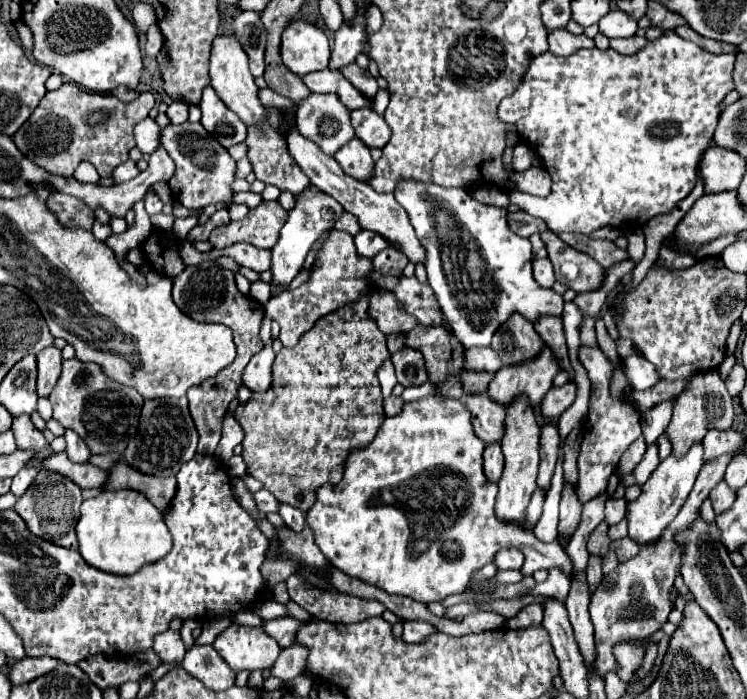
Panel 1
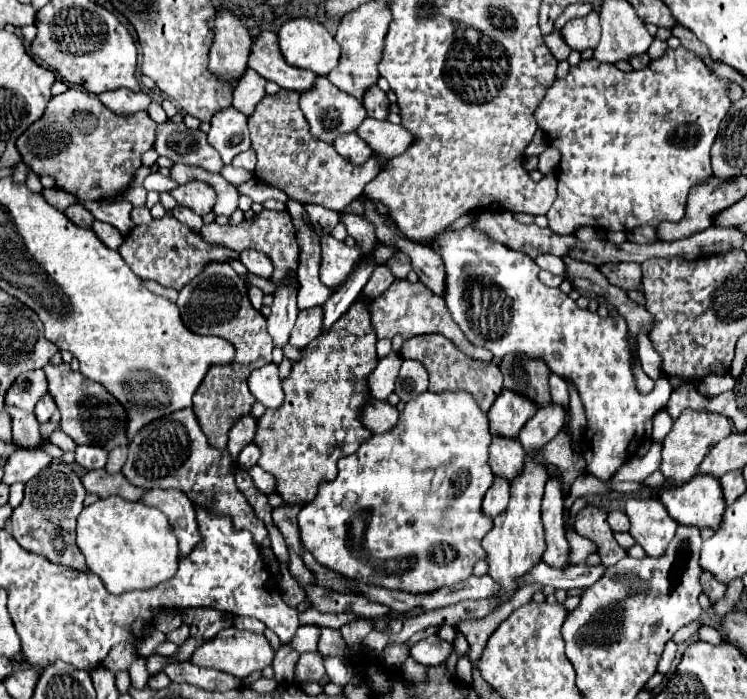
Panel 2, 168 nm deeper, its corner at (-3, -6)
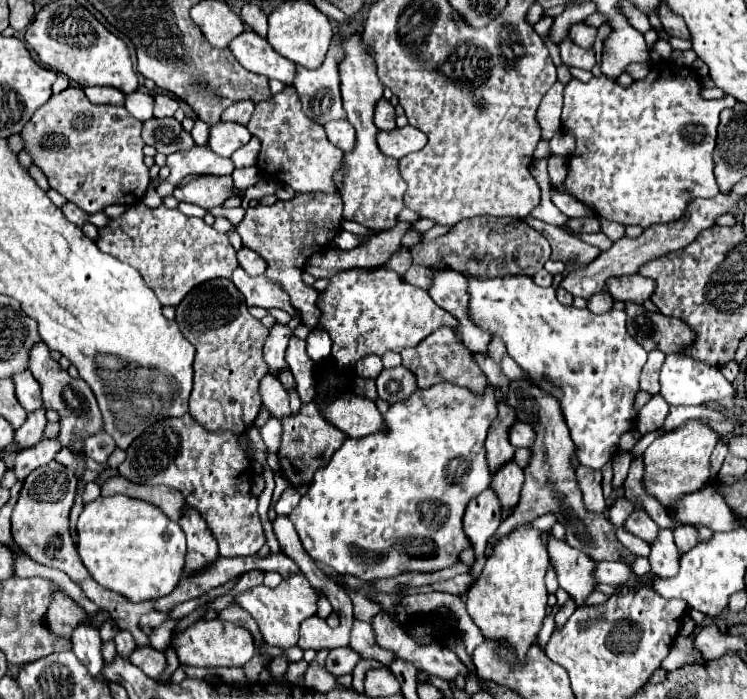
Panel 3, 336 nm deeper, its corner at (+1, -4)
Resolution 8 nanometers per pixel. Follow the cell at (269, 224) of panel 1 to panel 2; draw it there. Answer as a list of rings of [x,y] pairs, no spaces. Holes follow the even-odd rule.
[[[264,209],[262,213],[258,213],[254,219],[250,221],[242,221],[240,225],[218,225],[218,223],[212,223],[212,225],[204,225],[200,229],[200,235],[210,243],[210,245],[224,245],[228,249],[234,249],[234,251],[244,251],[244,249],[256,249],[256,251],[262,251],[264,255],[268,255],[274,263],[274,275],[272,275],[272,281],[276,285],[280,285],[284,281],[284,275],[290,271],[290,269],[296,269],[298,267],[298,243],[296,243],[296,231],[294,231],[294,225],[292,225],[292,219],[288,215],[288,211],[268,211]]]

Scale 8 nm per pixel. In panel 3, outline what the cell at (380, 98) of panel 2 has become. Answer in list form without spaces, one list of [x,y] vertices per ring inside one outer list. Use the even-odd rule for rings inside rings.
[[[380,99],[376,105],[376,113],[374,113],[374,123],[380,131],[392,131],[396,129],[396,113],[390,105],[390,101]]]

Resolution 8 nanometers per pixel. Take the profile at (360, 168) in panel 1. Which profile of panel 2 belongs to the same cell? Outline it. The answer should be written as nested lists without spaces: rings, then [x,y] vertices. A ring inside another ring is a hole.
[[[356,133],[338,135],[334,141],[334,149],[352,165],[362,165],[372,157],[372,149],[362,141]]]

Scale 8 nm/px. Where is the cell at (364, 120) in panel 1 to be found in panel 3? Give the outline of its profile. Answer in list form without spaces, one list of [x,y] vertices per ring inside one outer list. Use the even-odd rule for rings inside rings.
[[[410,125],[402,127],[402,129],[378,133],[380,151],[388,157],[394,157],[394,159],[402,159],[408,153],[420,151],[426,145],[426,141],[428,141],[428,137]]]

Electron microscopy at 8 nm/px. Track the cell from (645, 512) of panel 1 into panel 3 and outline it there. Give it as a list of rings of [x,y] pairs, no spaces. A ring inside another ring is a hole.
[[[660,529],[660,535],[656,543],[652,543],[652,553],[648,557],[652,565],[652,573],[658,577],[678,575],[678,559],[680,559],[680,551],[674,545],[670,529]]]

